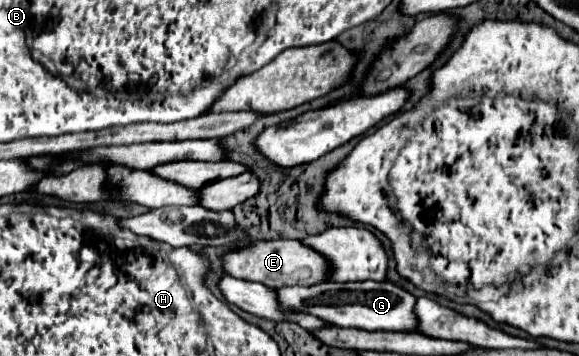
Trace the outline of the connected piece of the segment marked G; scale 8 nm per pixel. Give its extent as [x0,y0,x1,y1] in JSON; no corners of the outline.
[277,283,419,331]

